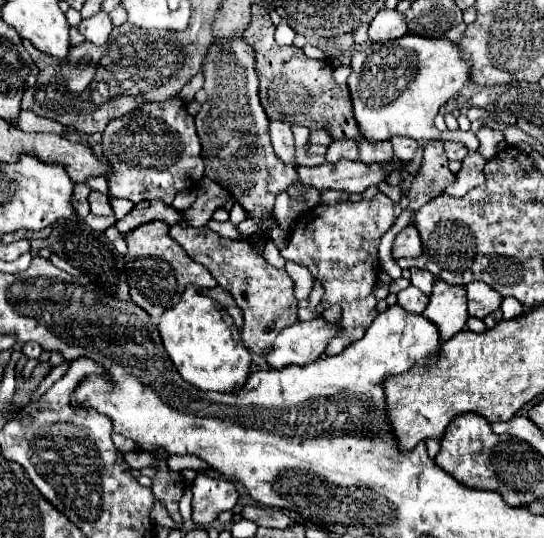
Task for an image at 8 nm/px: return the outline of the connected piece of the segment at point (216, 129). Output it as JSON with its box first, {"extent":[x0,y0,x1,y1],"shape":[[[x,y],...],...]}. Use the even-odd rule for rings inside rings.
{"extent":[196,36,296,218],"shape":[[[242,36],[214,42],[204,60],[204,78],[208,100],[196,114],[196,130],[202,140],[206,176],[230,190],[248,216],[272,218],[274,198],[278,192],[296,182],[296,168],[288,168],[280,158],[276,158],[272,150],[268,136],[268,116],[258,98],[254,48]]]}

